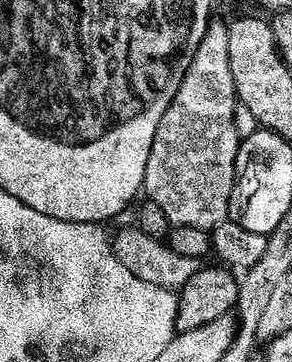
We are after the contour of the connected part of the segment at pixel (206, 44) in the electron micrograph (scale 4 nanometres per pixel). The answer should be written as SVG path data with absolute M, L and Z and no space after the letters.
M211 21L207 35L204 36L203 43L200 44L199 51L196 52L195 60L186 73L186 78L182 82L180 92L176 96L176 100L168 108L168 112L164 112L164 120L160 120L160 128L156 132L156 140L152 144L152 156L148 160L148 168L146 169L146 184L144 194L149 201L159 205L164 210L164 215L168 216L168 220L172 226L183 226L184 228L200 228L201 230L215 231L219 226L223 226L230 218L230 201L234 195L234 181L238 179L238 148L240 145L240 137L238 138L238 122L234 117L240 114L240 103L238 93L236 92L236 80L232 80L232 60L230 59L230 28L224 21Z

